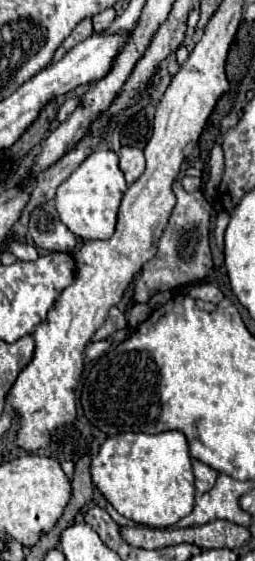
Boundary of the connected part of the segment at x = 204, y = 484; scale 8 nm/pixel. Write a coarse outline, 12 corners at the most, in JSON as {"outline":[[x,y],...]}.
{"outline":[[192,459],[196,493],[210,491],[218,471]]}

